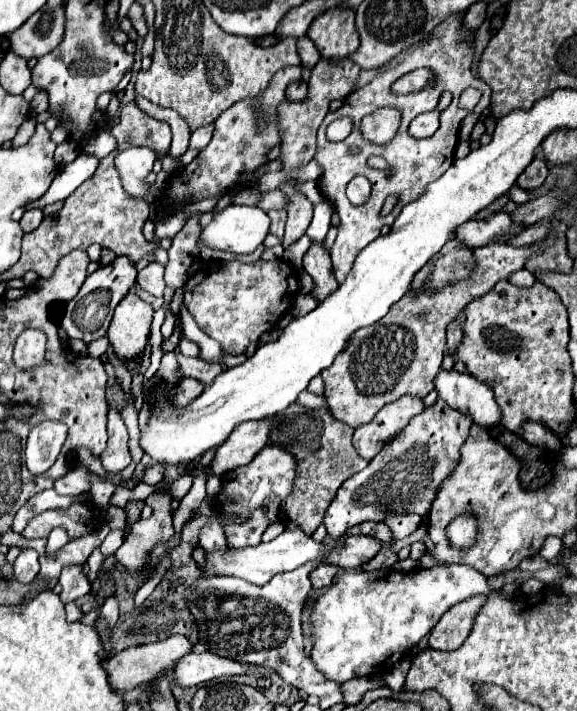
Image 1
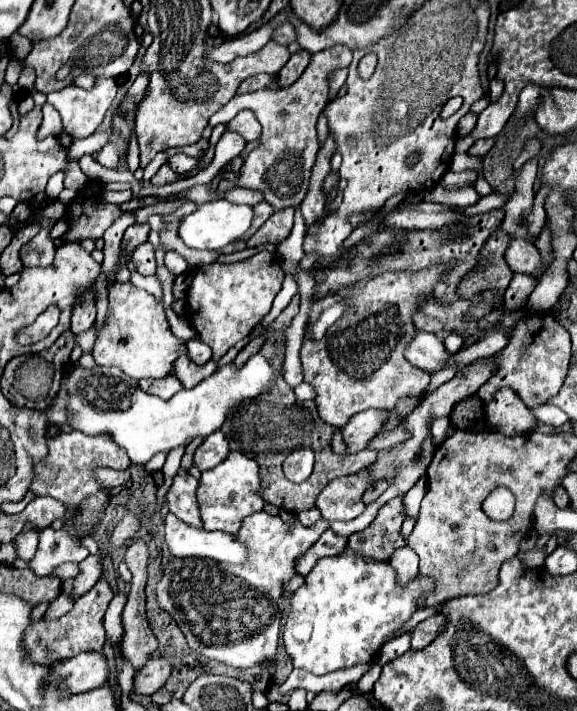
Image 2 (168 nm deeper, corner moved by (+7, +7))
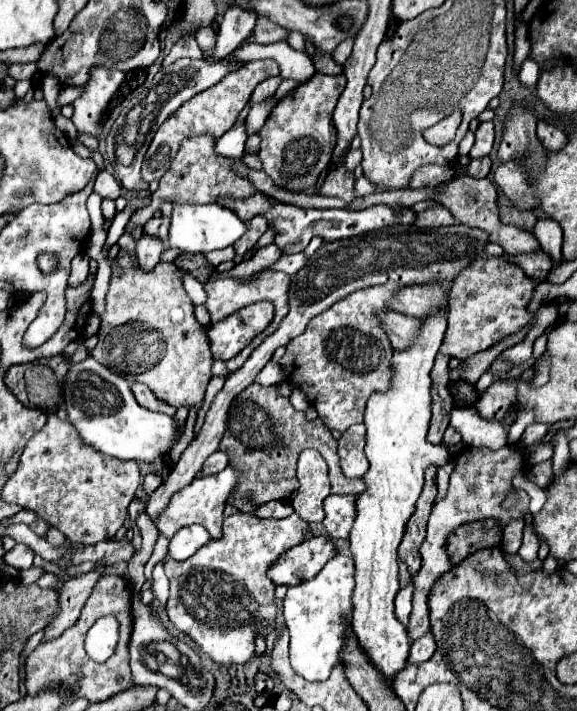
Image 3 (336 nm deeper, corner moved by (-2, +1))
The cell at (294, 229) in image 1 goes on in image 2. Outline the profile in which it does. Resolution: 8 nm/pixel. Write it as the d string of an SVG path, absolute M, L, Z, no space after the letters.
M334 45L334 49L324 49L312 55L308 69L300 75L296 83L286 89L260 89L254 93L236 95L228 105L225 105L210 117L208 126L215 127L227 123L244 109L254 109L258 121L262 125L262 135L256 147L242 165L240 179L236 185L258 189L264 193L264 199L276 209L296 207L304 199L308 191L310 171L316 161L316 153L320 149L316 121L324 105L328 103L328 75L334 69L348 67L352 61L352 51L346 45Z

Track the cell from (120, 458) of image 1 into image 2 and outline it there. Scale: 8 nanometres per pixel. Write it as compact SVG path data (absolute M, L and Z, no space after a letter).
M60 431L56 437L48 437L46 445L48 445L46 461L38 461L38 465L34 467L30 491L38 497L50 495L60 503L64 503L66 509L76 511L72 515L74 521L82 521L82 525L86 525L86 537L90 537L100 525L104 511L112 499L110 489L100 485L98 479L94 477L94 469L110 467L116 471L124 471L130 467L130 459L126 451L120 449L108 435L88 437L80 431L70 431L70 433Z

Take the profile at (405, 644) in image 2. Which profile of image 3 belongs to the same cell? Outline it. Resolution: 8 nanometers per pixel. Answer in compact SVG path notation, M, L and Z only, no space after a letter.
M413 579L397 593L395 597L395 615L397 619L407 627L409 625L409 615L411 615L411 603L413 603Z

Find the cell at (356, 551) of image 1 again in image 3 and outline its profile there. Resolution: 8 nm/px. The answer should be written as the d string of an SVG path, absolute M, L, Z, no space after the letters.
M313 537L303 541L287 555L281 555L267 575L275 585L299 585L301 581L313 579L323 565L337 555L337 547L329 537Z

